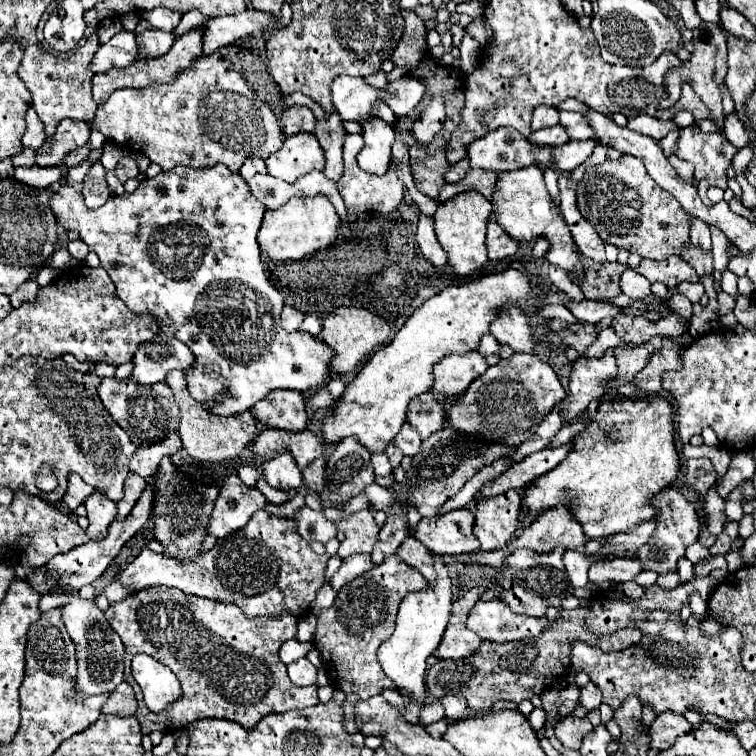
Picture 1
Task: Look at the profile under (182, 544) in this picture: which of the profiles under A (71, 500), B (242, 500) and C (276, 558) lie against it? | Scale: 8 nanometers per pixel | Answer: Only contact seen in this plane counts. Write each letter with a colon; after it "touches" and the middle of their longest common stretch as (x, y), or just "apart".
A: apart
B: touches (213, 508)
C: touches (181, 560)

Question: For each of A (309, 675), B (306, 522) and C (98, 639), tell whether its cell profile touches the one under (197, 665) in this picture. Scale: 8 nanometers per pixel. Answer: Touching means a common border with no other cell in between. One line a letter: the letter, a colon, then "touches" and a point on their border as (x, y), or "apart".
A: touches (297, 684)
B: apart
C: touches (112, 628)

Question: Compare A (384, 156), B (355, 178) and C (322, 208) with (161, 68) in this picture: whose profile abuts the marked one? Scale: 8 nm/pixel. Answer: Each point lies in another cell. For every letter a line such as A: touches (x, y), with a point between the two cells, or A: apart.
A: apart
B: apart
C: apart

